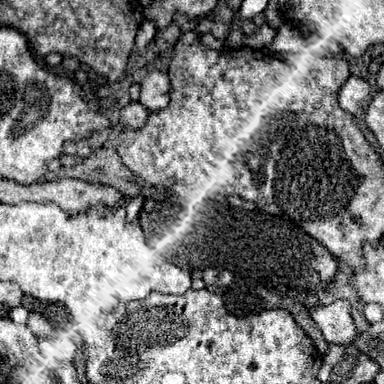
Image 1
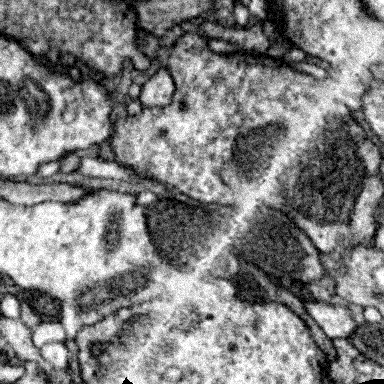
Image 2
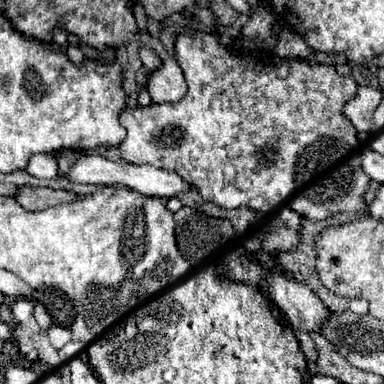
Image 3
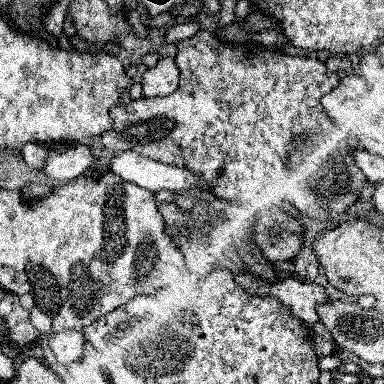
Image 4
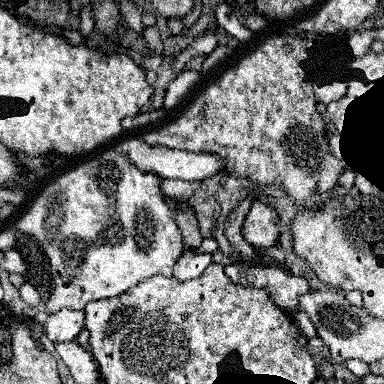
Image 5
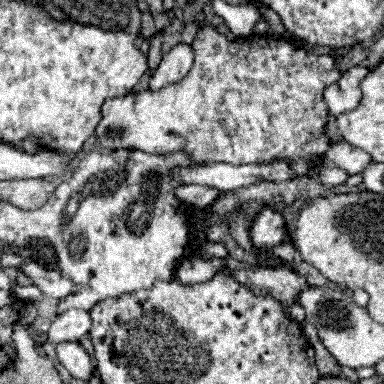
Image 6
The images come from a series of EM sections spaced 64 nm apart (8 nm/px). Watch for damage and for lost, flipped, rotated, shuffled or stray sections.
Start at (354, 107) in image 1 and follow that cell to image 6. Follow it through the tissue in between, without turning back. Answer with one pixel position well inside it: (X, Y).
(345, 97)

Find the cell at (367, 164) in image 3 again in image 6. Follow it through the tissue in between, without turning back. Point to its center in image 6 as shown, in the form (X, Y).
(342, 154)

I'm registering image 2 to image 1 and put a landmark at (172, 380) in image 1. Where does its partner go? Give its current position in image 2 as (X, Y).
(175, 374)

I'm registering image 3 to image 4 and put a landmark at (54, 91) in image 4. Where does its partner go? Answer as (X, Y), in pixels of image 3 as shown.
(59, 94)

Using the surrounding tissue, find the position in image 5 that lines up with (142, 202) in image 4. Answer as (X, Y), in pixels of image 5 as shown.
(140, 191)

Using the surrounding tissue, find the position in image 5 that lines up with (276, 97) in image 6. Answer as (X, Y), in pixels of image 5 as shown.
(258, 82)

